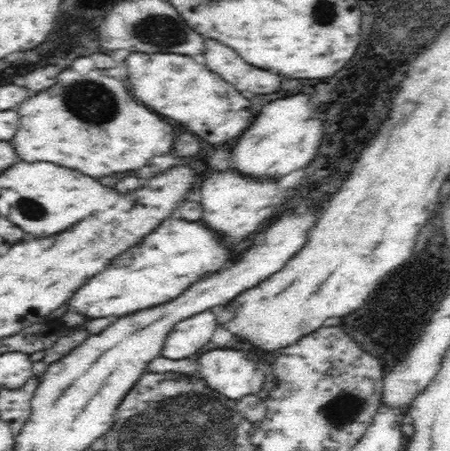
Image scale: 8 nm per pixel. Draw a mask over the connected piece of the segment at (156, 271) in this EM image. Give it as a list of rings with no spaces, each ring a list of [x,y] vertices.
[[[166,220],[150,236],[146,236],[142,244],[116,256],[110,268],[90,278],[66,304],[70,312],[78,312],[88,318],[124,316],[132,310],[152,308],[178,298],[202,274],[216,272],[226,266],[226,262],[232,260],[232,254],[234,250],[222,246],[218,236],[200,222]]]

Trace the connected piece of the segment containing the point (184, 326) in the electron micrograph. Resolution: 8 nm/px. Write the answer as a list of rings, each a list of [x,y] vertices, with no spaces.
[[[200,312],[182,320],[166,336],[161,356],[167,359],[184,359],[194,355],[212,339],[217,323],[212,312]]]

